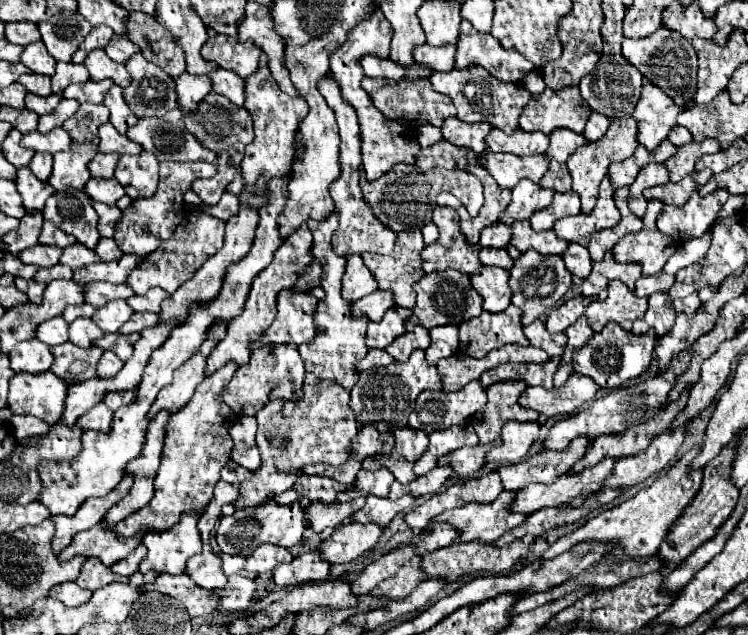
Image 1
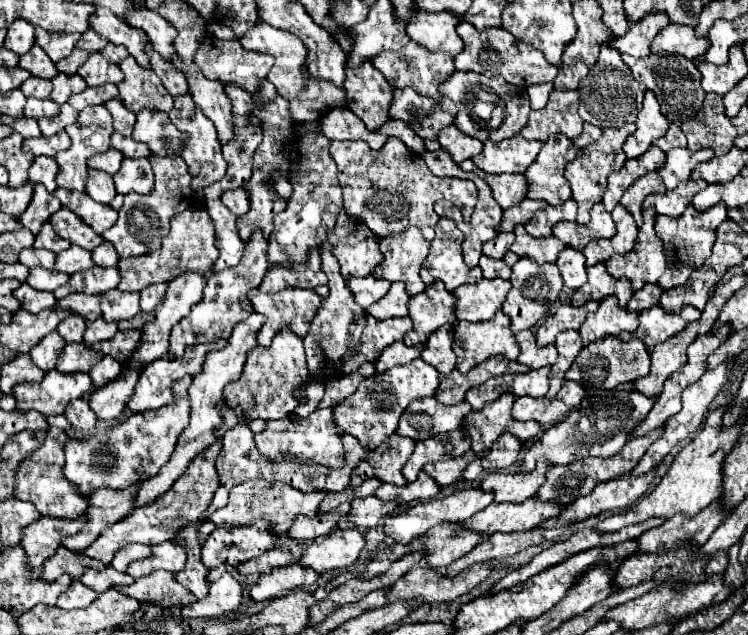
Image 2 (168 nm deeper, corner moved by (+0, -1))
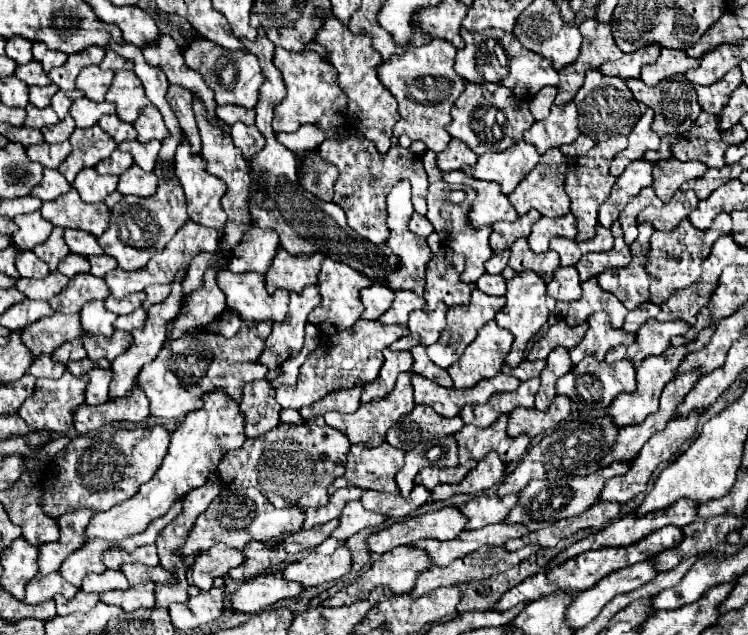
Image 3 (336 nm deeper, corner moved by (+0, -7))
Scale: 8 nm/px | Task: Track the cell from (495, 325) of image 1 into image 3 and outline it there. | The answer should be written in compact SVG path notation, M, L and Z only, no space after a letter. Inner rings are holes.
M495 320L487 322L479 336L465 348L463 356L447 368L455 382L455 388L473 388L485 378L493 378L501 372L501 358L511 350L511 332L499 328Z

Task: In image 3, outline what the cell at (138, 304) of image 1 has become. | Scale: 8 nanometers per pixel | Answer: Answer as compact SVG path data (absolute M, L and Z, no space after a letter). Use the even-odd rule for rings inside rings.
M151 286L151 288L145 288L147 300L143 302L143 308L147 310L153 304L159 304L161 300L165 300L169 296L169 290L171 290L171 286Z

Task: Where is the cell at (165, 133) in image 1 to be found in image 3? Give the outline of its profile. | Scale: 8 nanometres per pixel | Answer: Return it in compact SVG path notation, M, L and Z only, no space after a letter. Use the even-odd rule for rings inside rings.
M155 106L143 108L143 112L139 112L139 118L135 120L133 126L137 130L139 142L149 142L153 138L157 138L157 140L167 138L167 128L165 128L163 118Z

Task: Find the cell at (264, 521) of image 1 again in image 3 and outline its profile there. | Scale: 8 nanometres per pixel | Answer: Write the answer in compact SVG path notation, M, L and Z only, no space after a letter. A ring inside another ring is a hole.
M215 544L215 548L209 548L195 558L195 564L191 566L193 586L201 592L207 592L213 588L213 578L225 576L231 568L239 564L243 564L243 554L239 550Z

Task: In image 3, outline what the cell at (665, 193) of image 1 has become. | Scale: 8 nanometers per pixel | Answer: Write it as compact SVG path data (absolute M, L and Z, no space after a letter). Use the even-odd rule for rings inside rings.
M679 190L679 192L675 192L675 196L671 198L669 204L663 204L661 208L647 206L639 214L639 222L651 222L655 230L671 232L671 228L675 228L683 218L687 218L697 208L697 202L699 200L697 200L695 192Z

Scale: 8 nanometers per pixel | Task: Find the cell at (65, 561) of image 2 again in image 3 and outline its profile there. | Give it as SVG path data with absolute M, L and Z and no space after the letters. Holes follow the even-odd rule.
M51 572L51 576L35 576L25 586L25 604L41 604L43 600L51 600L55 594L63 594L65 598L73 598L79 588L73 584L67 584L57 572Z

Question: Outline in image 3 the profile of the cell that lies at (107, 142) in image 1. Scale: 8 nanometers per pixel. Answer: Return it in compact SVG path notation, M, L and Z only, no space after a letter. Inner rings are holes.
M127 140L127 142L119 144L119 150L129 152L135 158L135 164L141 166L145 172L153 172L159 148L161 148L159 140L151 140L147 144L141 144L137 140Z

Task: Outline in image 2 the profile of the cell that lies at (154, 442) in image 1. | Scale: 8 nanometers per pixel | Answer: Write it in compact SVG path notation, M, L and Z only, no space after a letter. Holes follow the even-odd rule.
M137 480L127 488L111 488L111 486L103 486L99 490L95 490L91 494L91 506L87 510L89 522L87 526L77 532L71 538L63 540L63 546L67 546L69 550L77 550L83 552L87 546L91 546L91 542L95 542L101 534L101 530L117 524L119 520L127 518L135 506L137 506L137 492L141 488L145 480Z

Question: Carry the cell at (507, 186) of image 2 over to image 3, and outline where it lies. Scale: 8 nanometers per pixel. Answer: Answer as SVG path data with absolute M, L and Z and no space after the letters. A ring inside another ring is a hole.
M461 170L443 174L443 180L447 184L465 184L471 186L477 192L477 198L471 204L471 210L467 214L467 222L471 228L481 228L481 226L491 226L497 220L517 220L517 212L511 210L511 204L507 196L499 192L497 184L487 184L483 180L471 180L471 176L463 174Z

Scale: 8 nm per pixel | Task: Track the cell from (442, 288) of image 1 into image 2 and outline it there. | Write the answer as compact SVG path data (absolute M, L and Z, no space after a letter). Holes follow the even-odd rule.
M433 282L421 294L411 296L411 300L409 300L409 318L413 320L413 328L405 334L403 342L405 344L419 344L419 342L423 344L429 338L429 334L435 332L439 326L455 324L457 322L455 302L457 302L457 298L443 286L443 282Z

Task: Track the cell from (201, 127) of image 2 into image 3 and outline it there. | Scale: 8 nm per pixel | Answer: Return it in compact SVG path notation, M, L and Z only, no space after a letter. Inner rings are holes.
M187 140L181 142L181 146L177 148L177 154L175 154L175 176L179 178L183 190L185 190L185 196L187 196L187 212L189 212L189 218L201 226L207 226L207 228L215 228L215 230L223 230L225 226L225 212L221 208L221 198L225 194L225 184L217 178L217 176L211 176L205 168L203 168L203 156L191 156L191 152L187 152Z

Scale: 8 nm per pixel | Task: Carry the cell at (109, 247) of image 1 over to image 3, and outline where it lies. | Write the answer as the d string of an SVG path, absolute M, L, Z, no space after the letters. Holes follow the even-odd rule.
M103 254L103 256L89 256L89 264L91 264L91 274L93 276L105 276L109 270L117 268L115 264L115 258Z

